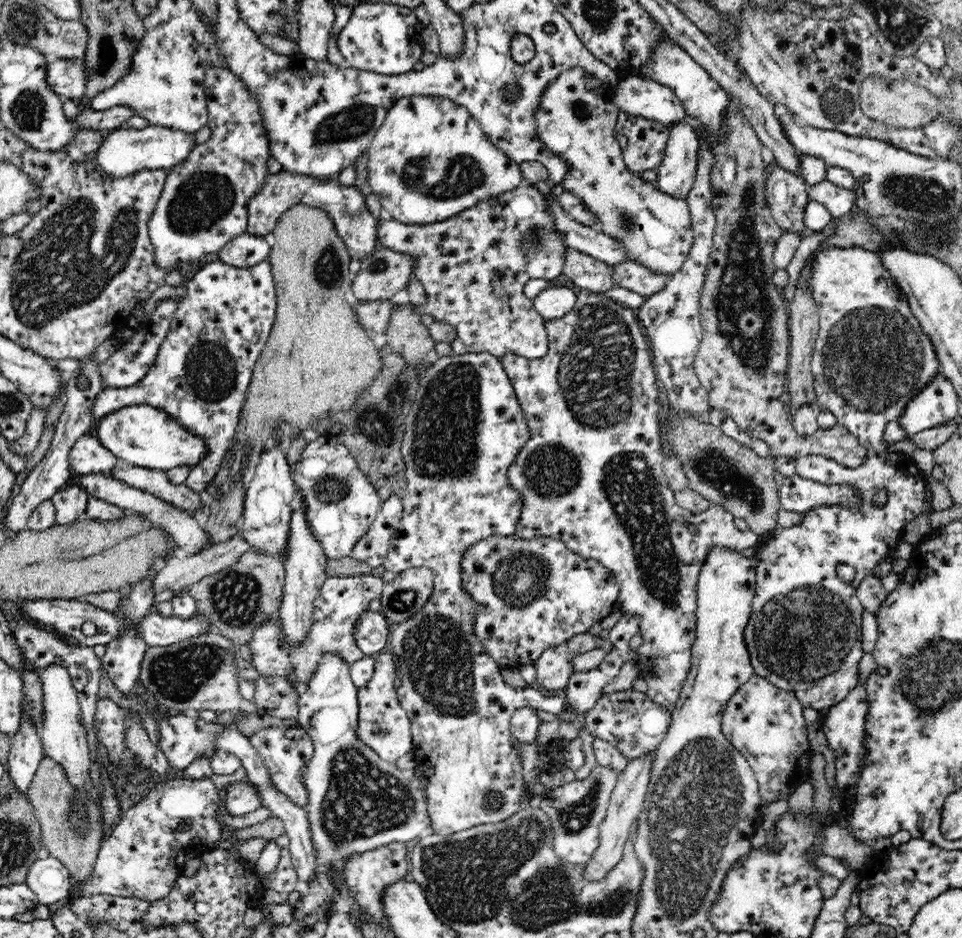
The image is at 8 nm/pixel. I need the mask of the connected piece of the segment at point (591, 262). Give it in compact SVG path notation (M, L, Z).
M576 249L564 252L564 266L562 274L568 276L576 286L576 289L588 289L595 293L606 292L616 288L614 283L614 267L592 258Z

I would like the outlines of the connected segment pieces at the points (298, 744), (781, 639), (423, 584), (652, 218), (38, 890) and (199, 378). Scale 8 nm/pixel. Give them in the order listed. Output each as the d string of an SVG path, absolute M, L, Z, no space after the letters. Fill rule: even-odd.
M300 725L282 728L280 726L267 726L258 732L249 736L252 746L258 751L258 754L264 759L266 770L270 773L272 785L290 798L294 804L304 807L308 802L308 791L304 787L304 775L302 768L310 762L314 756L313 740L308 731Z
M819 247L812 256L808 287L819 314L819 334L811 358L816 391L815 411L828 410L836 416L837 424L855 435L860 445L866 448L867 457L858 468L848 468L826 456L801 456L795 459L795 474L826 486L852 485L863 502L854 507L818 506L804 513L801 521L794 526L779 526L761 536L753 556L757 560L756 586L744 640L756 676L769 680L776 688L792 692L804 708L823 712L842 702L859 681L858 664L865 652L862 647L864 608L856 595L858 585L866 576L872 575L876 564L880 564L878 560L893 554L908 522L920 514L931 514L925 512L928 506L926 476L912 461L911 455L895 450L893 444L884 440L884 431L888 422L898 420L906 406L942 370L934 343L922 331L918 319L910 311L906 296L892 273L880 263L877 252L862 247ZM882 489L886 490L888 500L884 506L876 506L874 494ZM840 562L856 570L856 577L849 583L836 575L836 565Z
M412 567L383 584L381 613L391 625L408 620L420 610L434 590L434 573L428 567Z
M576 66L565 70L546 85L535 112L536 132L546 148L565 159L568 173L557 190L566 190L576 195L586 205L586 209L594 213L597 229L624 243L628 260L636 261L656 273L671 276L681 269L693 243L689 204L686 200L660 192L656 181L646 182L638 173L628 170L615 129L618 112L619 108L613 99L613 87Z
M54 857L36 860L25 882L40 905L54 908L69 901L73 894L74 885L68 869Z
M264 259L248 268L236 268L220 260L198 268L193 278L187 282L186 296L177 302L170 330L159 346L150 372L133 386L106 387L106 390L102 390L96 396L92 408L93 418L98 422L102 417L106 417L106 414L140 404L166 412L182 424L184 429L206 441L208 451L205 457L190 469L185 483L190 489L207 495L206 488L213 486L220 463L234 442L236 427L239 424L242 406L246 402L246 392L254 374L256 361L270 336L277 311L275 292L274 275L269 259Z

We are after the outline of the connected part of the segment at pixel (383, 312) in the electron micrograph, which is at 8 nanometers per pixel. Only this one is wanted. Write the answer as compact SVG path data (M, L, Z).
M377 300L372 302L352 301L354 314L356 314L358 323L363 329L385 334L388 322L392 316L392 308L395 303L386 300Z

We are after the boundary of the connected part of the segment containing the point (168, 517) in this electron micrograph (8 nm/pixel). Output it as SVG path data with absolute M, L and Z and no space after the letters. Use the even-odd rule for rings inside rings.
M111 473L80 474L80 476L74 478L74 482L82 486L89 495L95 496L99 500L146 517L154 527L160 527L162 531L166 531L166 536L173 542L175 548L180 548L188 552L188 554L195 555L210 546L208 533L200 528L194 514L191 515L186 511L182 511L172 504L154 497L149 492L128 486L124 484L124 481L112 476Z

